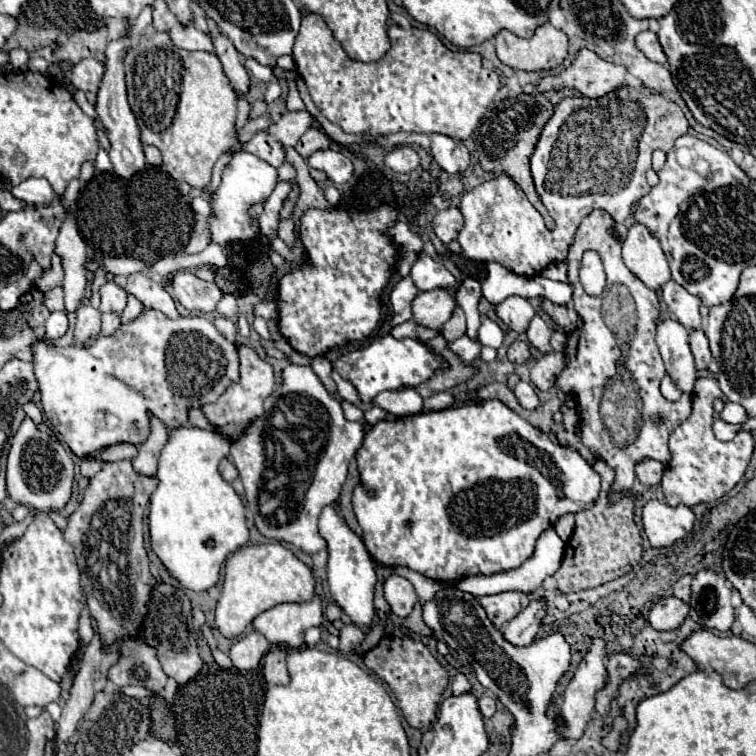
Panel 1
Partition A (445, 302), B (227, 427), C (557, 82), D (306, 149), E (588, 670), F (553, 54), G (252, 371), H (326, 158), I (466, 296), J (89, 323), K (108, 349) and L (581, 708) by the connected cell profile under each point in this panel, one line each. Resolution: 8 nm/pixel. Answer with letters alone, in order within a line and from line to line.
A
B G
C
D
E L
F
H
I
J
K

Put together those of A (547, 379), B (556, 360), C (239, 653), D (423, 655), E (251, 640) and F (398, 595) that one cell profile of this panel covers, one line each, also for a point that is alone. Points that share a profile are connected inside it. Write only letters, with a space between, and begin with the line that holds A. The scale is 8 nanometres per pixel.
A B
C E
D
F

